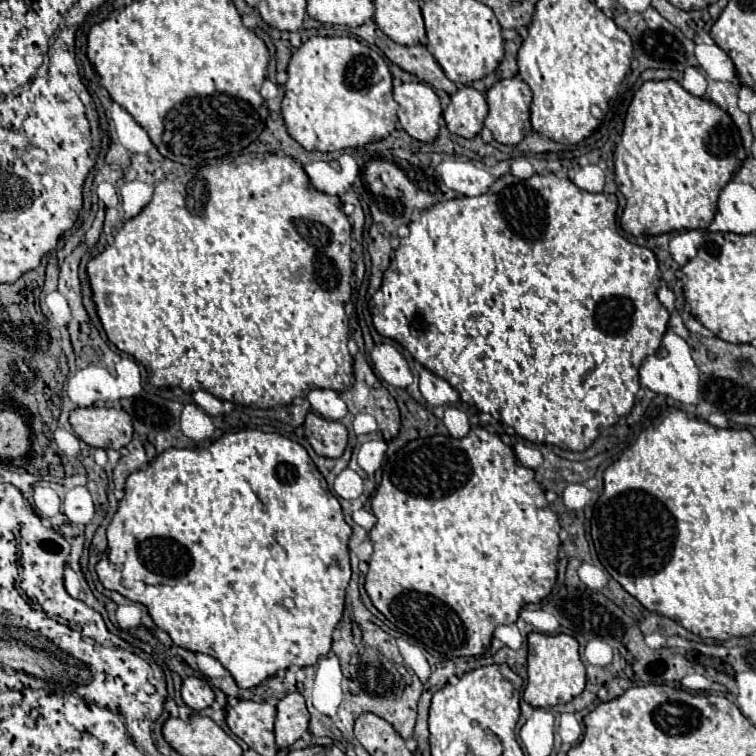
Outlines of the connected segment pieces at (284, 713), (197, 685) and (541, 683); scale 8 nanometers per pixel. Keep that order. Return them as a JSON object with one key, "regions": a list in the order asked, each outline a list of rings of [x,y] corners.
{"regions":[[[[288,693],[276,705],[276,723],[274,735],[278,747],[290,747],[308,731],[308,709],[300,693]]],[[[186,677],[182,681],[182,699],[188,707],[192,707],[194,711],[200,711],[204,707],[210,707],[214,701],[214,691],[212,685],[206,683],[206,679],[202,677]]],[[[528,635],[528,685],[524,689],[524,701],[532,707],[552,707],[568,703],[584,691],[586,669],[578,657],[578,641],[570,635]]]]}

